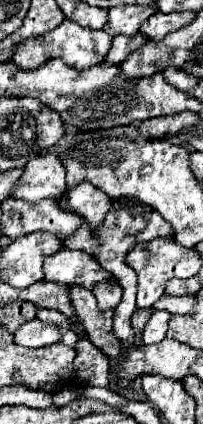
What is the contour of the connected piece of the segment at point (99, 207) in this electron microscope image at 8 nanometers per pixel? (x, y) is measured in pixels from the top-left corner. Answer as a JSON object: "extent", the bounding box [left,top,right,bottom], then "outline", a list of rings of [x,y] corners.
{"extent":[66,183,112,231],"outline":[[[80,183],[78,187],[70,187],[66,191],[66,201],[76,213],[80,213],[88,221],[88,227],[92,231],[102,225],[102,219],[112,205],[112,199],[106,193],[98,191],[98,187],[94,187],[92,183]]]}

